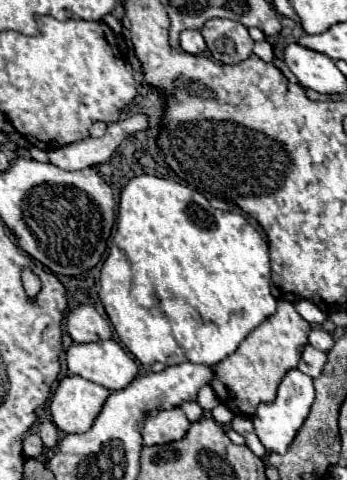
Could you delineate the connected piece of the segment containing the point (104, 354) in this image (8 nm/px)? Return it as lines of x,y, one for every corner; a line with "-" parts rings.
112,339
72,343
66,349
66,365
70,373
112,391
124,389
138,375
138,365
134,359

